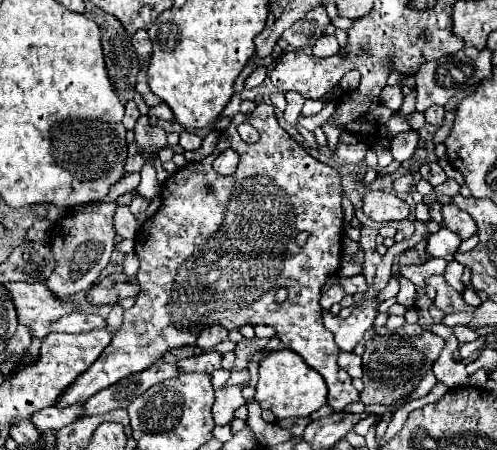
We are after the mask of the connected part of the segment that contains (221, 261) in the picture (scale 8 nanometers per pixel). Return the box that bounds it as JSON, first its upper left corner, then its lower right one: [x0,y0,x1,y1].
[54,103,360,411]

